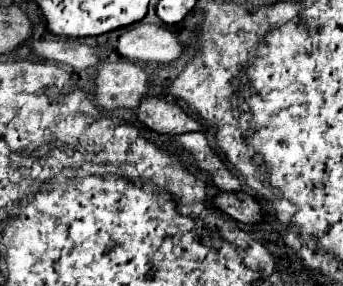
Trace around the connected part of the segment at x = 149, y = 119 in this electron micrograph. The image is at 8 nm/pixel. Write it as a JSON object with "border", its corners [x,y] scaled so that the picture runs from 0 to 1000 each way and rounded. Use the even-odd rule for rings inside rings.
{"border":[[[423,336],[411,343],[405,371],[394,378],[394,406],[411,434],[423,434],[434,455],[464,469],[534,469],[563,455],[598,455],[592,434],[545,406],[516,364],[499,364],[458,336]]]}

